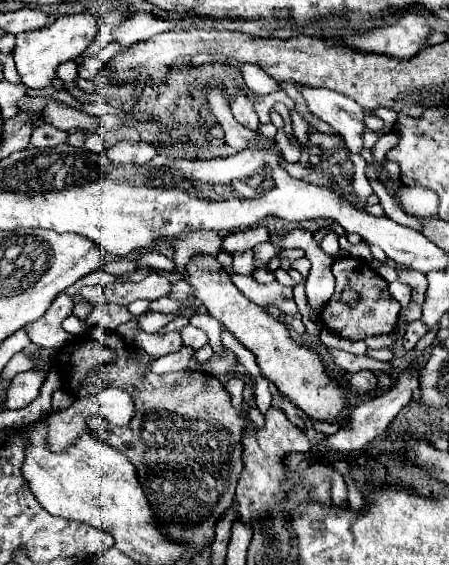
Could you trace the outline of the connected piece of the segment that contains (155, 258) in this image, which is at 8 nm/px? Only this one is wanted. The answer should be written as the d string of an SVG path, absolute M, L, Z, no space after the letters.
M146 252L146 254L140 254L138 256L138 264L142 266L150 266L150 268L156 268L156 270L166 270L166 272L174 272L176 266L170 258L166 258L164 254L160 252Z

